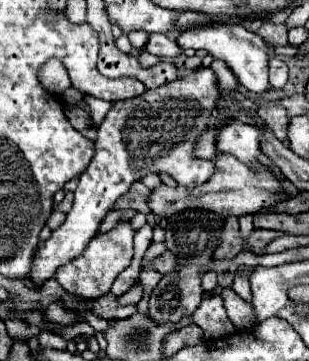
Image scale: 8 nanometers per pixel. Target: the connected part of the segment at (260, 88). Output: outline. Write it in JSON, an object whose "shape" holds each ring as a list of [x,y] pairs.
{"shape":[[[206,24],[206,26],[196,26],[190,30],[184,30],[178,36],[178,46],[182,50],[192,48],[192,50],[208,50],[214,58],[222,60],[228,64],[236,80],[248,88],[250,92],[266,92],[270,88],[268,84],[268,44],[254,32],[248,32],[240,24]]]}

